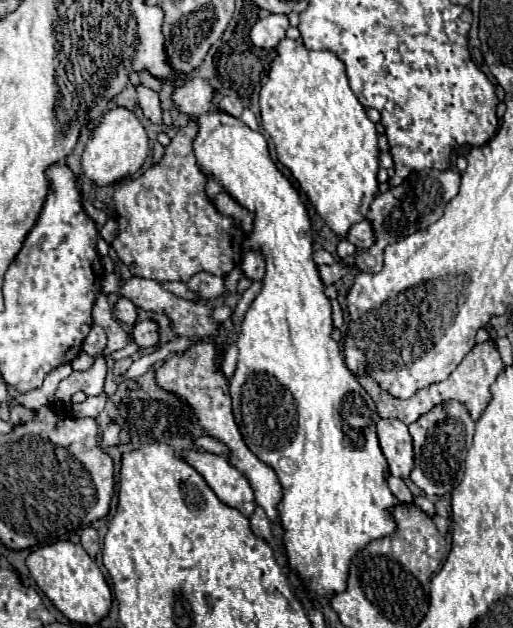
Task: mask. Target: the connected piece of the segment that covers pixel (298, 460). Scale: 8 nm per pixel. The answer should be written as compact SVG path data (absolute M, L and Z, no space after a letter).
M190 79L178 87L174 91L174 103L182 113L194 115L198 121L200 131L194 141L194 153L204 175L216 177L224 191L256 215L254 231L246 239L246 249L260 249L264 253L266 275L262 291L248 307L236 339L238 367L230 379L232 409L248 449L276 471L278 483L282 485L278 517L284 527L282 549L290 571L308 593L330 599L346 589L352 557L370 541L396 531L390 511L398 505L398 499L388 487L390 471L376 437L376 423L380 417L372 397L346 367L338 343L330 337L332 309L324 295L316 263L312 261L310 219L298 191L270 159L264 135L252 131L240 119L218 111L212 103L212 89L204 79Z

